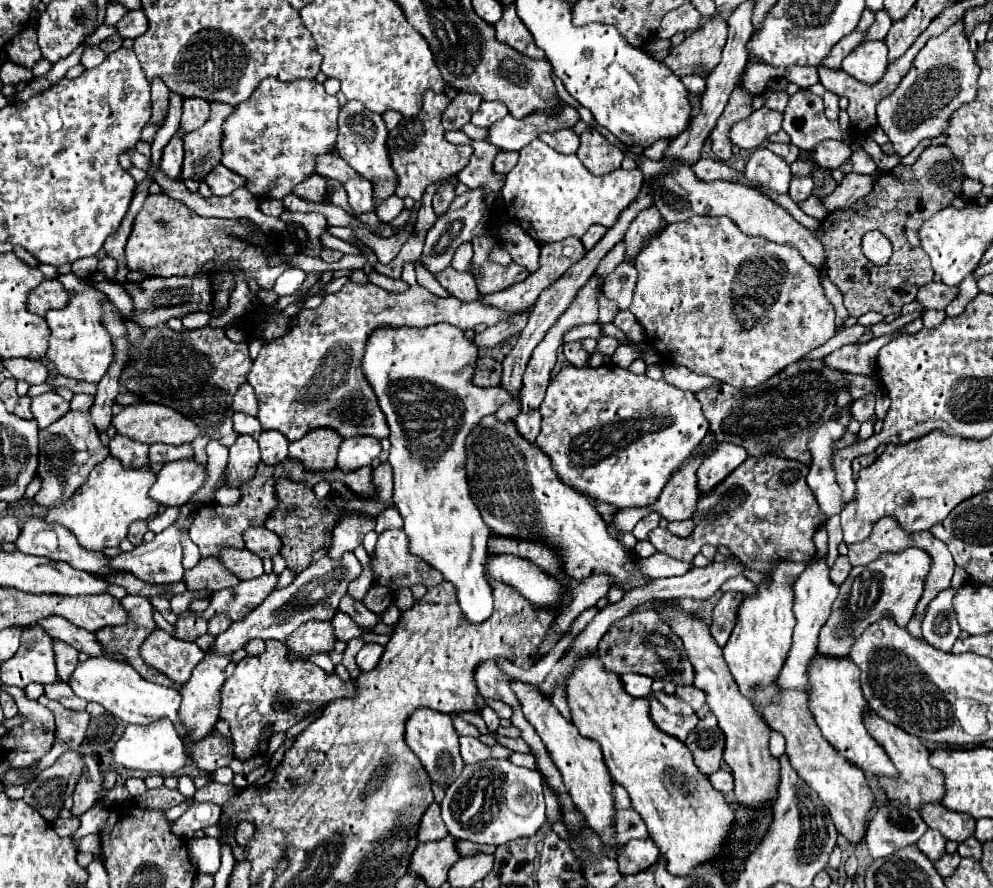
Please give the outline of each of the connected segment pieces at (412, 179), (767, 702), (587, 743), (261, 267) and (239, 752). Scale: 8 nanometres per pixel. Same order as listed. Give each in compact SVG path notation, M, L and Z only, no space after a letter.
M425 93L425 103L419 111L419 115L413 119L401 119L401 123L389 131L387 137L387 147L389 147L389 159L393 171L397 171L397 191L395 195L405 199L411 197L413 201L421 201L425 187L431 183L437 183L437 179L449 179L455 177L467 163L473 153L469 145L453 145L445 141L443 133L445 129L441 127L441 115L445 107L449 105L449 99L445 93Z
M771 683L767 687L759 687L751 691L751 701L755 709L761 713L765 723L779 731L787 741L787 755L791 761L791 767L799 773L801 779L809 783L819 795L819 799L829 809L829 815L835 823L835 829L839 835L849 839L849 843L857 845L865 837L865 827L869 825L869 811L875 803L875 795L871 787L867 785L867 779L863 771L843 757L829 745L829 741L821 735L821 729L817 727L813 713L809 709L809 695L805 691L781 691L777 683Z
M515 681L513 691L515 691L517 699L521 701L525 719L535 727L535 731L543 739L555 767L561 771L563 783L569 789L569 795L573 797L573 803L577 807L577 811L585 817L585 823L589 827L593 827L601 835L601 841L613 843L613 815L617 813L615 797L613 797L615 781L611 779L609 769L607 769L607 765L603 761L603 753L601 753L599 743L581 737L577 727L573 727L573 723L569 723L553 707L553 703L539 693L537 687L525 685L521 681Z
M161 193L145 199L125 247L129 271L141 271L151 277L195 275L207 261L215 261L213 275L219 275L221 265L227 263L233 275L235 271L243 271L247 281L255 279L261 289L273 289L277 277L291 267L285 261L269 265L269 257L273 255L287 257L281 249L281 239L269 239L255 223L241 223L239 219L205 219Z
M275 639L265 641L265 651L259 655L249 655L237 663L233 675L225 681L221 689L221 713L219 717L229 723L233 733L233 757L239 761L249 761L257 755L263 731L271 725L271 735L285 733L295 723L311 717L325 705L341 697L355 695L355 681L343 681L337 673L325 673L311 661L293 663L287 657L283 643Z

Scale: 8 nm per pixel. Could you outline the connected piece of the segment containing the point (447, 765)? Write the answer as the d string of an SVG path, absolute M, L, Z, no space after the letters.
M417 709L407 721L405 741L415 751L415 755L421 759L421 763L425 765L433 783L449 787L461 775L465 763L459 755L459 735L457 735L449 715L443 715L443 713L431 711L431 709Z

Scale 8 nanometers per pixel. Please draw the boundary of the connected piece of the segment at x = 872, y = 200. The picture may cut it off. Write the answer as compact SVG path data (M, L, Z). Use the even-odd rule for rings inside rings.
M931 145L921 153L913 165L897 165L885 175L881 175L869 195L853 203L853 207L829 213L819 229L817 239L823 243L827 253L829 279L841 289L843 305L851 317L861 317L869 311L891 315L899 313L905 303L915 301L919 287L933 281L933 267L929 255L921 249L917 231L925 219L941 207L949 207L955 197L961 195L961 183L965 175L961 171L961 161L953 159L953 153L945 145ZM867 231L881 231L893 245L893 257L887 265L873 265L861 253L861 237Z

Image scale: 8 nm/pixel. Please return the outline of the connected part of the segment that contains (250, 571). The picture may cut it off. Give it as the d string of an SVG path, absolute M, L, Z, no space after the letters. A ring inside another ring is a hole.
M225 547L221 555L217 555L221 565L229 569L233 575L237 575L241 581L255 579L263 573L263 563L261 557L253 555L249 549L237 549L237 547Z

